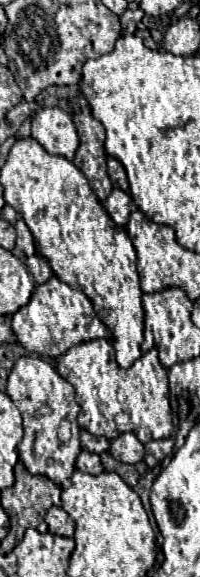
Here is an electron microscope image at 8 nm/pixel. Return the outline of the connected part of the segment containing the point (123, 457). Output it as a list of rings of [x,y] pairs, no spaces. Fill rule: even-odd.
[[[125,432],[125,434],[117,436],[115,440],[111,440],[109,452],[115,460],[125,462],[125,464],[137,464],[145,456],[145,448],[133,432]]]

